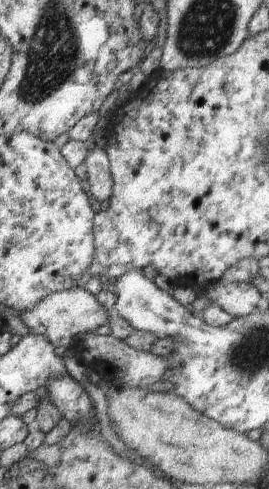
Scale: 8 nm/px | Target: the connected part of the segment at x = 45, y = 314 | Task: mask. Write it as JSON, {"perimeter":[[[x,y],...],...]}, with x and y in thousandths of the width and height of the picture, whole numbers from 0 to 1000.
{"perimeter":[[[271,587],[175,603],[115,634],[74,638],[67,644],[82,661],[104,669],[112,683],[171,687],[201,710],[234,706],[260,714],[279,708],[286,685],[357,677],[375,665],[394,665],[413,640],[416,636],[398,636],[390,628],[379,628],[357,605],[312,587]]]}

